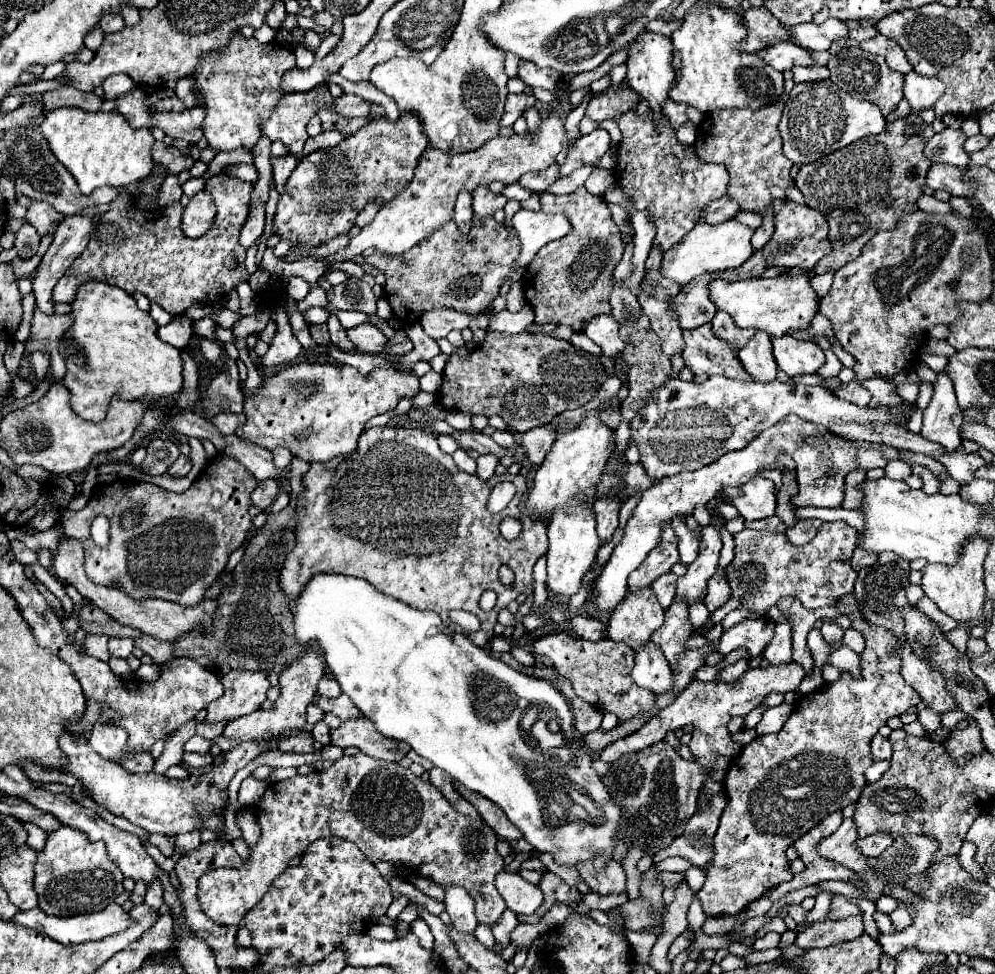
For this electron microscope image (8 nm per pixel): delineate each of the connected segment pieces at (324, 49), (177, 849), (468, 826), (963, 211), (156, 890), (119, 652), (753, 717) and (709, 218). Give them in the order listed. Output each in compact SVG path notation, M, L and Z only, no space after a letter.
M329 33L329 35L325 35L323 37L323 41L321 41L321 45L319 45L319 49L317 49L317 53L315 53L315 57L317 59L321 59L321 57L325 57L335 45L339 43L339 37L337 35L333 35L333 33Z
M195 829L191 833L185 833L185 835L173 835L173 857L183 853L187 855L187 851L193 851L201 845L201 831Z
M357 753L353 757L345 755L325 771L313 771L311 775L295 775L291 779L271 783L261 801L255 805L255 811L257 823L261 827L261 839L251 849L251 859L245 861L241 869L213 869L199 879L201 909L219 925L239 925L241 917L259 903L265 891L269 891L271 881L281 871L285 871L289 861L293 857L301 857L307 851L309 843L327 835L337 835L353 841L371 863L389 861L393 865L409 865L441 889L447 889L451 885L467 889L467 893L475 899L477 921L489 929L499 923L499 917L505 911L505 901L495 889L495 875L505 867L503 857L495 851L495 831L489 829L487 823L469 821L465 815L451 809L441 791L437 791L431 783L423 783L409 769L397 763L373 759L365 753Z
M951 197L951 199L949 199L949 205L951 205L959 215L963 215L963 217L971 217L971 213L973 213L973 209L971 209L971 205L969 205L969 199L963 199L963 197Z
M153 881L153 885L147 887L147 895L145 895L145 905L149 905L151 909L159 909L163 905L161 899L161 887L157 881Z
M111 637L109 639L109 653L113 657L129 657L133 651L133 639L119 639L119 637Z
M758 706L757 708L753 709L749 714L747 714L744 717L744 728L755 729L760 722L764 711L765 709L762 706Z
M721 197L721 199L705 205L705 215L701 215L701 219L697 219L697 223L723 223L723 221L731 219L737 211L739 211L739 207L735 201L731 201L729 197Z

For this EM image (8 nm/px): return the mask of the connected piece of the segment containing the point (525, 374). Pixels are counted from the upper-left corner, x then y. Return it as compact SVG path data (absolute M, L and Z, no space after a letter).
M487 331L487 337L469 357L451 355L445 363L443 371L443 383L437 391L437 403L447 411L463 411L467 415L501 415L505 423L519 433L525 433L533 427L547 425L557 413L567 409L577 409L585 403L589 403L601 389L601 385L607 379L607 371L597 355L585 353L577 347L573 347L569 341L553 339L547 335L509 335L509 333L497 333Z

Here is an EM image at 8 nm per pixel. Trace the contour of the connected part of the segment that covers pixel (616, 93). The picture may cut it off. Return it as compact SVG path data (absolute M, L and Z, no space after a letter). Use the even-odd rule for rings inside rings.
M625 79L619 85L611 85L603 93L595 93L587 105L585 115L591 117L593 121L613 119L617 113L625 113L625 111L633 109L639 101L641 101L641 97L637 95L637 91L633 91L633 87L629 87L629 83Z

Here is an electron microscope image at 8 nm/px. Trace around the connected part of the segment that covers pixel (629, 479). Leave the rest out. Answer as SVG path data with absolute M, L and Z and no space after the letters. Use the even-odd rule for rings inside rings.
M629 219L625 221L625 225L631 229L631 233L627 235L623 259L619 261L619 265L617 265L615 271L613 271L613 291L611 291L611 307L613 307L613 311L611 311L611 315L613 315L613 319L619 323L619 335L621 335L621 339L627 343L627 347L621 351L621 355L625 357L625 361L627 361L627 365L629 365L629 395L627 395L627 399L621 403L623 421L615 430L616 449L612 452L607 464L607 466L610 467L610 472L603 472L601 483L597 485L597 488L599 488L599 495L603 495L605 488L608 488L607 490L609 491L609 489L612 489L615 485L623 485L625 487L625 499L629 499L635 491L640 493L645 491L645 489L649 489L649 487L651 487L651 479L645 475L645 469L642 465L630 464L628 461L625 475L623 475L623 479L621 479L621 477L619 477L619 463L617 463L615 459L617 459L621 453L624 454L628 447L628 440L631 434L629 421L645 407L645 403L649 401L649 395L651 395L661 383L667 383L669 379L673 379L673 377L671 377L673 369L671 369L669 357L661 351L661 341L657 339L657 333L651 329L649 317L643 313L643 309L641 309L637 297L631 293L631 289L627 289L627 287L623 285L625 277L629 277L629 275L633 273L631 257L633 257L633 247L635 247L635 241L633 241L633 239L635 239L633 225L631 225ZM619 479L621 479L621 481L619 481Z

